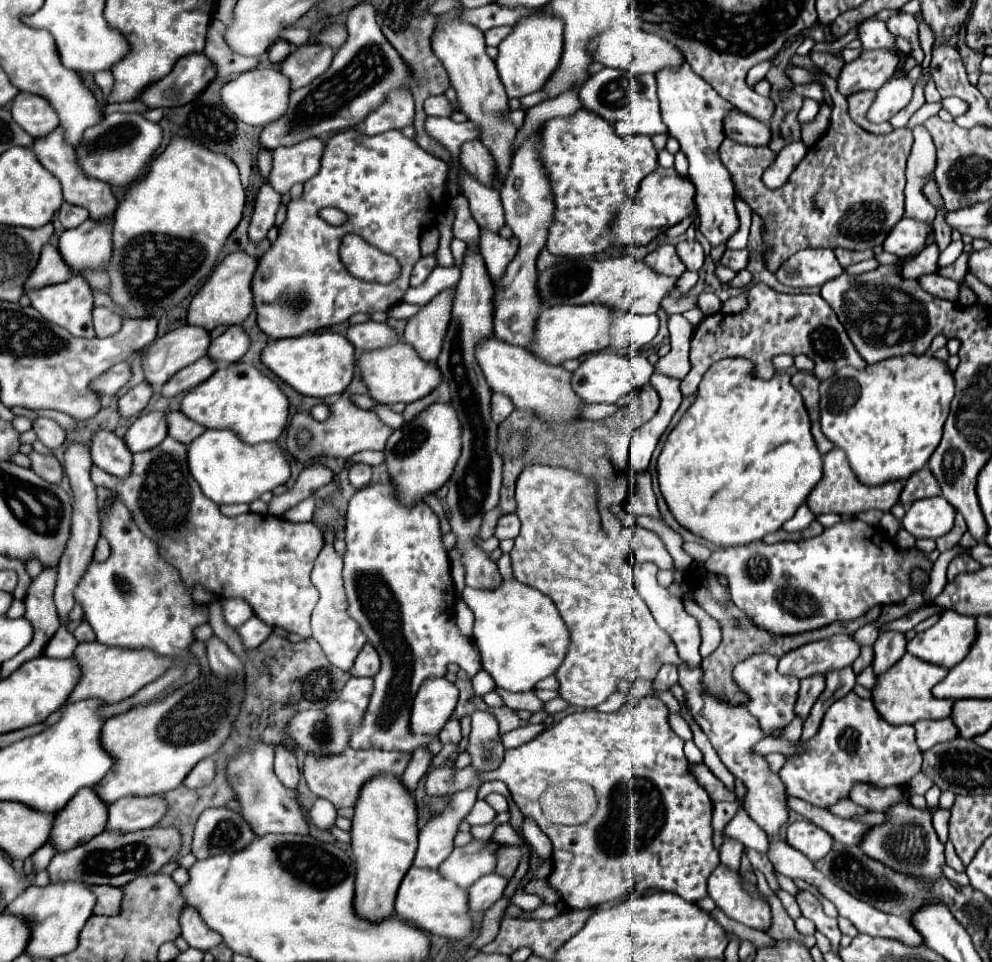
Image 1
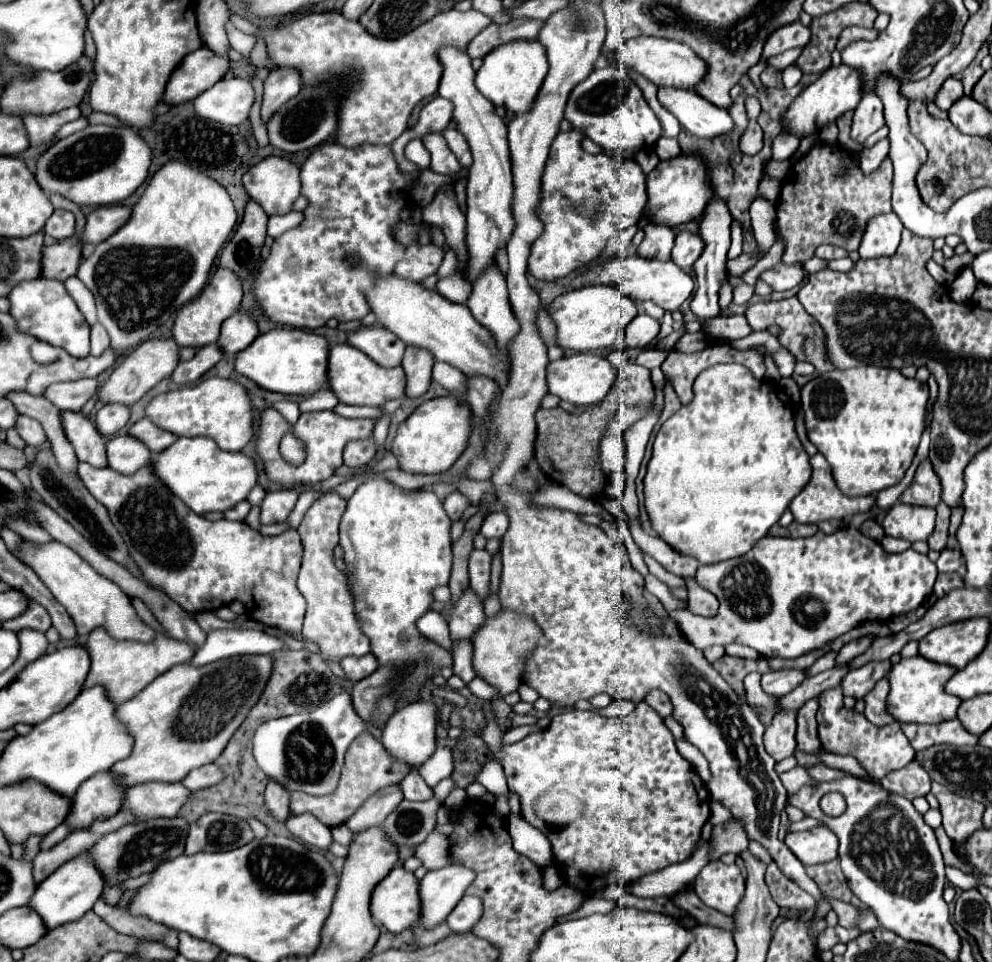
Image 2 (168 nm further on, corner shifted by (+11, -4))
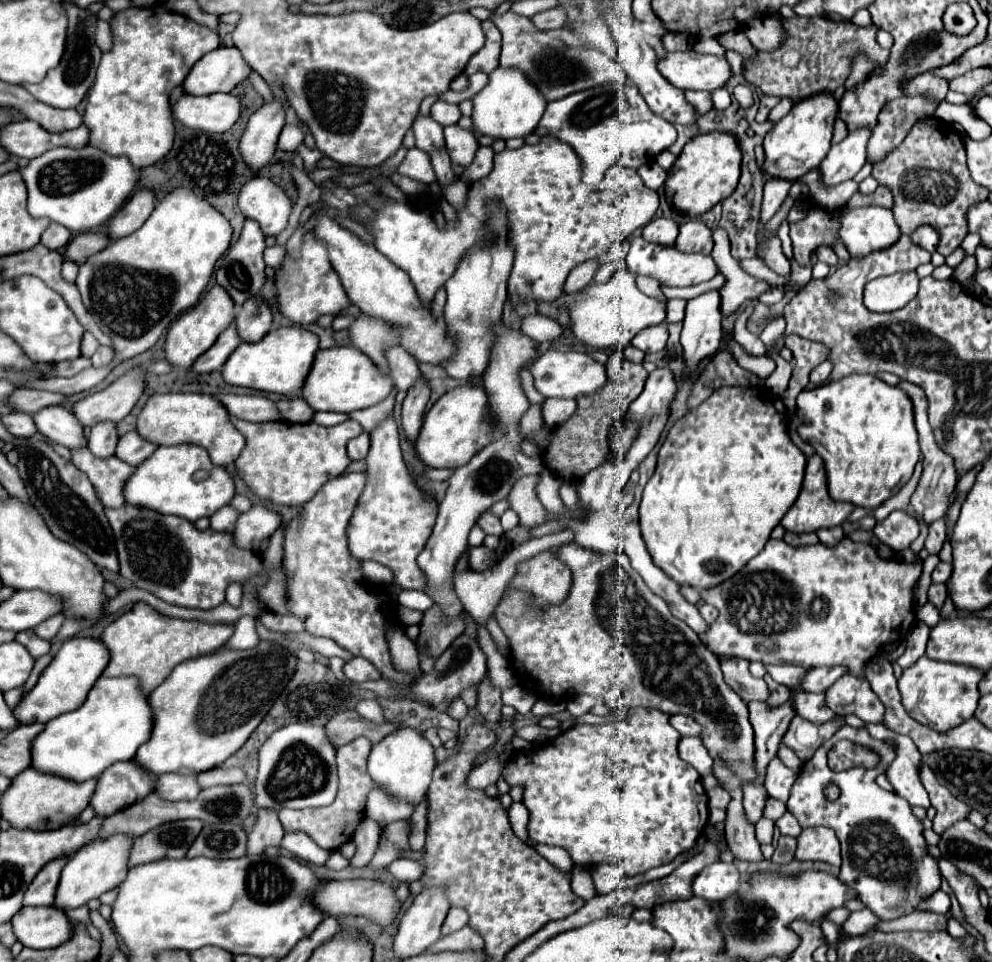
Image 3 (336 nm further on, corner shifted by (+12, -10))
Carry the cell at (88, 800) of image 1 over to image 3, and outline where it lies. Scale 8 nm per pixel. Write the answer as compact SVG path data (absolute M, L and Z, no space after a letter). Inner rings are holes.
M133 759L111 765L101 773L91 805L97 815L113 815L153 793L157 787L157 777L141 773Z

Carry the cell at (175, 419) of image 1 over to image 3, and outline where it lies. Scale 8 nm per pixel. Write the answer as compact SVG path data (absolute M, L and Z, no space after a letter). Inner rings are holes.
M129 431L125 433L123 437L119 437L119 443L117 443L117 451L115 451L115 457L119 457L121 461L129 463L129 465L139 465L143 463L149 455L153 455L157 447L145 439L139 437L137 431Z

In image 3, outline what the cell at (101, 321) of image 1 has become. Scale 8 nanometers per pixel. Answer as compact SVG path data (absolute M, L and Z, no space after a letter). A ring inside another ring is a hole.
M99 347L97 349L97 353L91 357L91 361L93 361L93 367L101 367L101 365L109 365L111 361L113 361L113 349L109 349L109 347Z

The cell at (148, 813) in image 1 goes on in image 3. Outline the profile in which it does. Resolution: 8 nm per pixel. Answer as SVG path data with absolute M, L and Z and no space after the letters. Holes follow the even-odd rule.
M165 773L157 781L157 793L167 801L193 801L199 791L197 775L181 777L181 773Z

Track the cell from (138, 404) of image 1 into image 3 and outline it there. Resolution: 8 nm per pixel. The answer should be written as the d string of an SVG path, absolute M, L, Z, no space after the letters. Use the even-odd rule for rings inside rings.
M97 423L93 429L91 429L91 437L89 437L89 451L99 457L99 459L107 459L115 453L115 445L117 445L117 429L115 429L115 423Z

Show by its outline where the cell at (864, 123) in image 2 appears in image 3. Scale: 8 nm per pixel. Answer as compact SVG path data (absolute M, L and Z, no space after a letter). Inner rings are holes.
M857 129L855 133L849 133L841 143L831 145L827 157L819 165L823 187L839 185L859 173L859 169L865 165L865 149L869 135L869 129Z

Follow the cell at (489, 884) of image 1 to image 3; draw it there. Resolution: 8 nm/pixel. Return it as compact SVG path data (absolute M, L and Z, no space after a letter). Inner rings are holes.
M451 907L445 921L443 921L443 927L441 927L441 935L449 935L453 931L459 931L461 927L465 927L469 921L469 913L465 913L465 909L461 907Z

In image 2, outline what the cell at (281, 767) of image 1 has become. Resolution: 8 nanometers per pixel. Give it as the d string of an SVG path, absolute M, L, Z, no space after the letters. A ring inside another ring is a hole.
M268 781L266 805L278 821L286 821L288 813L290 813L290 807L288 807L290 805L290 791L286 791L286 787L278 787L278 783L274 783L274 781Z

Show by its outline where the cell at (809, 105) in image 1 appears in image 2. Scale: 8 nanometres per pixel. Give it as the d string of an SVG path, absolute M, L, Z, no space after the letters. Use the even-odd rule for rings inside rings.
M784 127L782 133L772 143L772 147L774 147L772 157L774 159L790 159L794 155L794 151L798 149L798 145L800 145L800 139L788 127Z

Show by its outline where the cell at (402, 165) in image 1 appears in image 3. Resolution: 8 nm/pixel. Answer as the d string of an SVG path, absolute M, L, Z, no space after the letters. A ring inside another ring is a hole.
M307 233L303 239L303 251L301 259L293 261L291 257L285 257L283 269L277 269L277 293L279 293L279 309L285 317L289 317L295 323L313 323L321 315L337 315L347 309L349 299L341 287L341 281L337 273L333 271L327 255L327 247L313 237L313 233Z

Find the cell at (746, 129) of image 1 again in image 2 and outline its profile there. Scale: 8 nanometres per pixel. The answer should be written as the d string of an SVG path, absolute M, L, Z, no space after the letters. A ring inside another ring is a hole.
M660 87L658 101L674 113L680 125L698 139L714 139L734 131L734 119L726 109L712 105L692 89Z

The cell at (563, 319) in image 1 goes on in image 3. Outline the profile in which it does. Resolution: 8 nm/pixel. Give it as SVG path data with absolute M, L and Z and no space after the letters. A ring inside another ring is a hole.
M617 269L615 275L595 287L587 287L587 293L577 297L571 305L571 327L581 343L591 349L617 349L631 343L631 339L645 327L665 321L665 303L645 295L635 285L635 277L629 271Z

